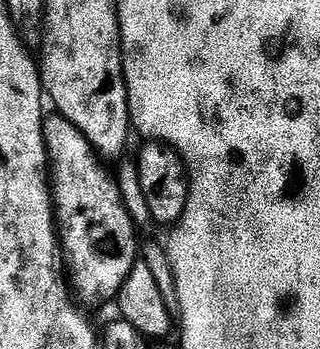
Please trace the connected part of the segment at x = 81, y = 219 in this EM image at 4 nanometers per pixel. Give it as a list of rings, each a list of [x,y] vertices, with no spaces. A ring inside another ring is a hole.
[[[52,116],[45,117],[45,146],[49,152],[55,216],[59,222],[63,253],[67,258],[67,277],[78,302],[86,306],[97,305],[100,301],[112,302],[121,292],[127,275],[131,275],[131,267],[139,260],[138,230],[123,203],[121,188],[111,176],[110,170],[109,173],[105,170],[108,168],[93,150],[91,143],[87,143],[83,131],[79,131],[79,127],[75,127],[63,116]]]

